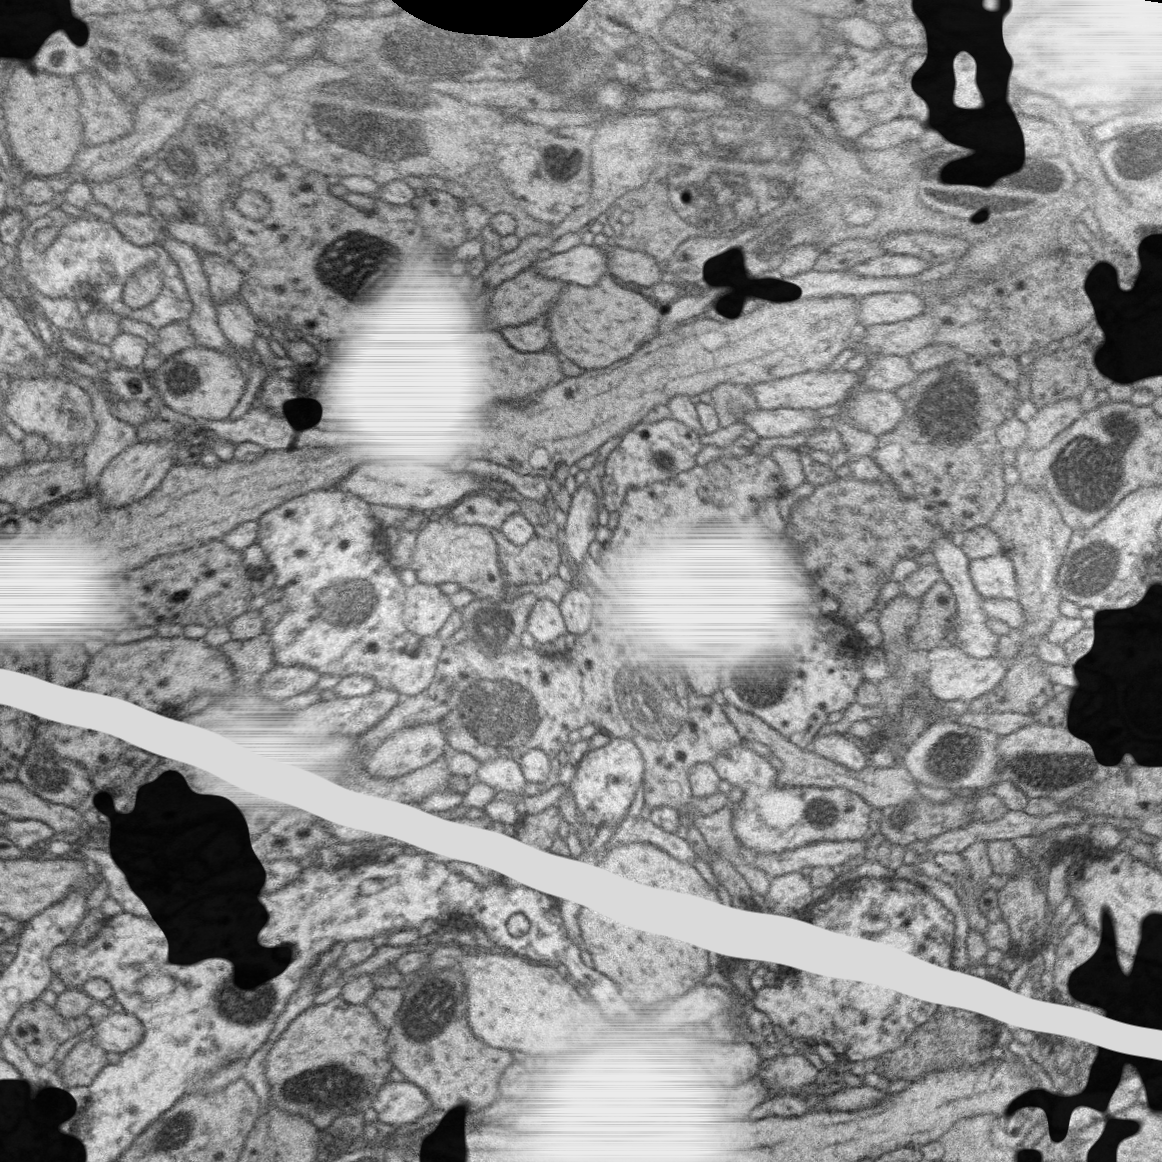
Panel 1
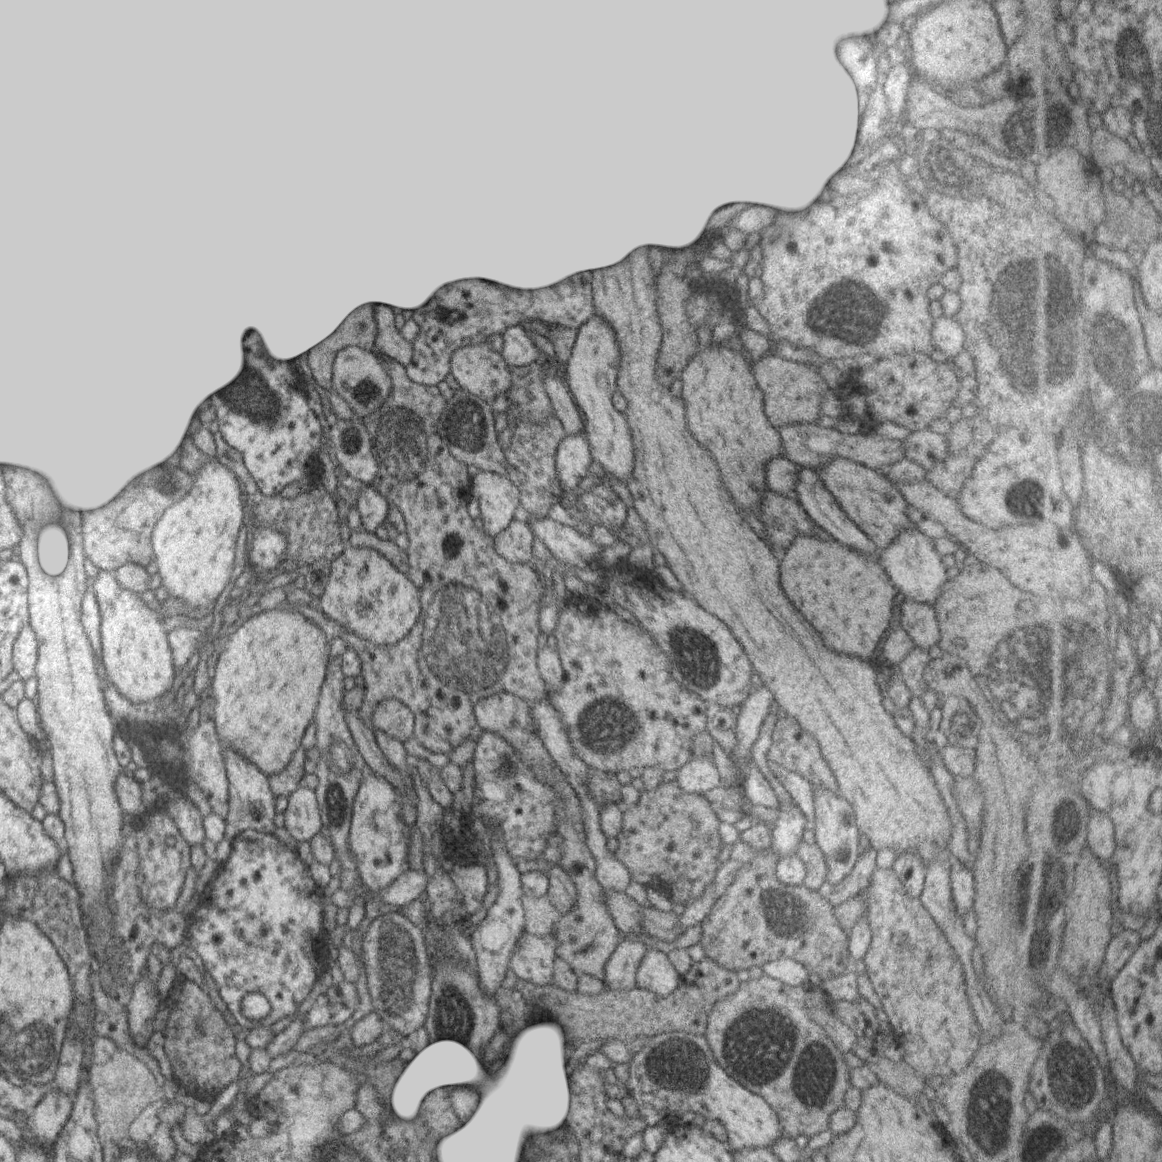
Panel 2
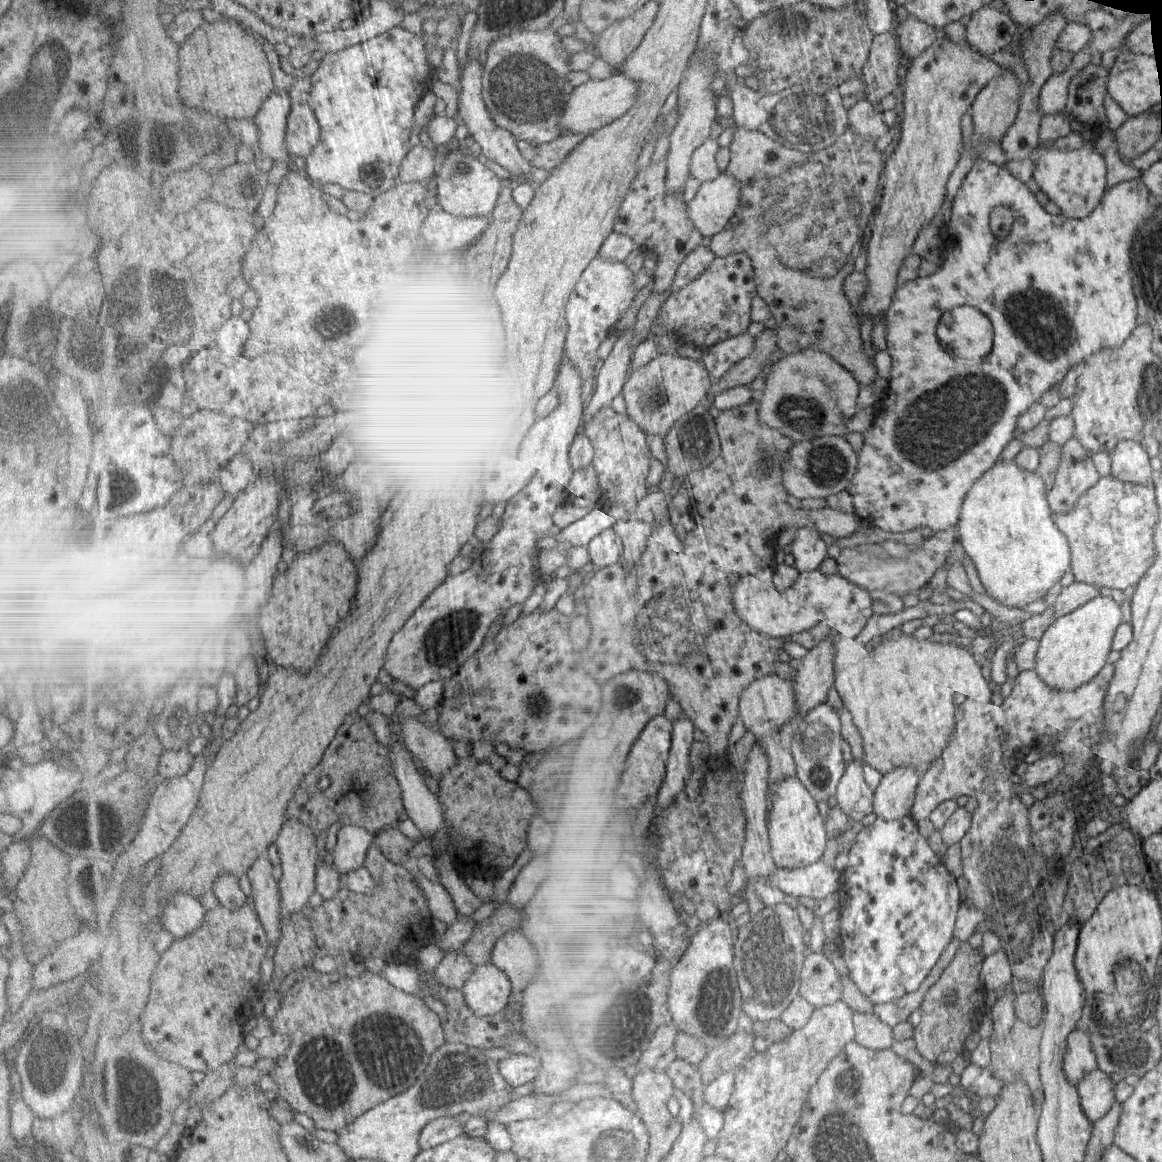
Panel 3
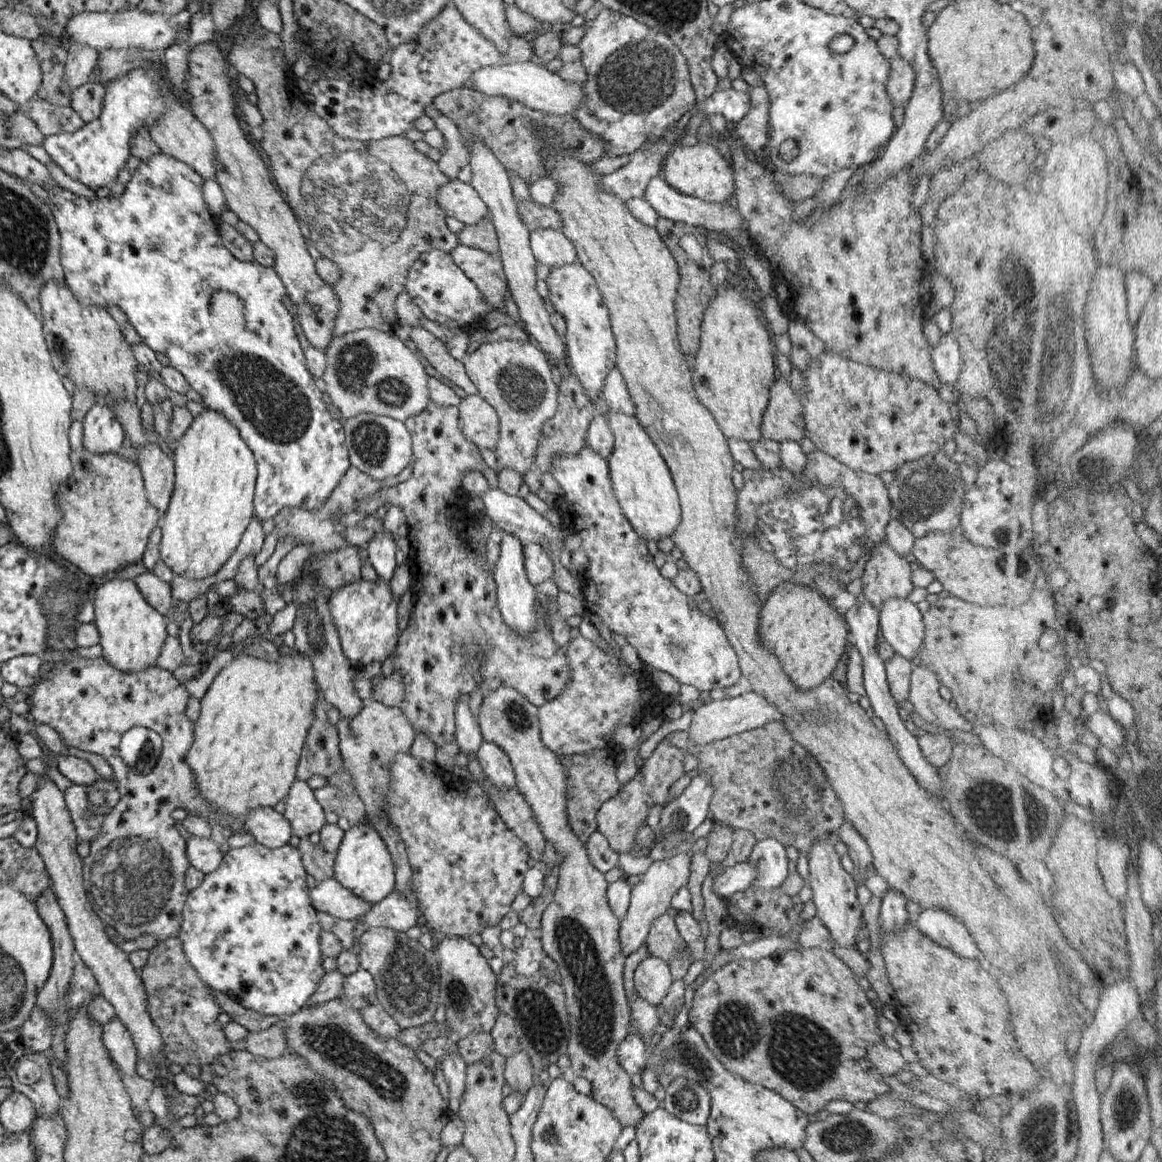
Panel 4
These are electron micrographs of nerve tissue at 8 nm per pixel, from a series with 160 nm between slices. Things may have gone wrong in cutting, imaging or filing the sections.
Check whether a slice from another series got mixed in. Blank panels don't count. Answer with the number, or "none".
none

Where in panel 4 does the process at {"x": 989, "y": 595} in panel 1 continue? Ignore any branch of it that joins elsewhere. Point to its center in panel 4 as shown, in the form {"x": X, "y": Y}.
{"x": 652, "y": 976}

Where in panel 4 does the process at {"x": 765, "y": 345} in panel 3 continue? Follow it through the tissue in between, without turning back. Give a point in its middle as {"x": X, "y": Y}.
{"x": 433, "y": 351}

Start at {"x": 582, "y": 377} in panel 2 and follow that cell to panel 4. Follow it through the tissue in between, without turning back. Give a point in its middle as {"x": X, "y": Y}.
{"x": 642, "y": 481}

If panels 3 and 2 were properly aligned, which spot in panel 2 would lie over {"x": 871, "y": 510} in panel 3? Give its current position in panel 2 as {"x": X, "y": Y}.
{"x": 321, "y": 484}

